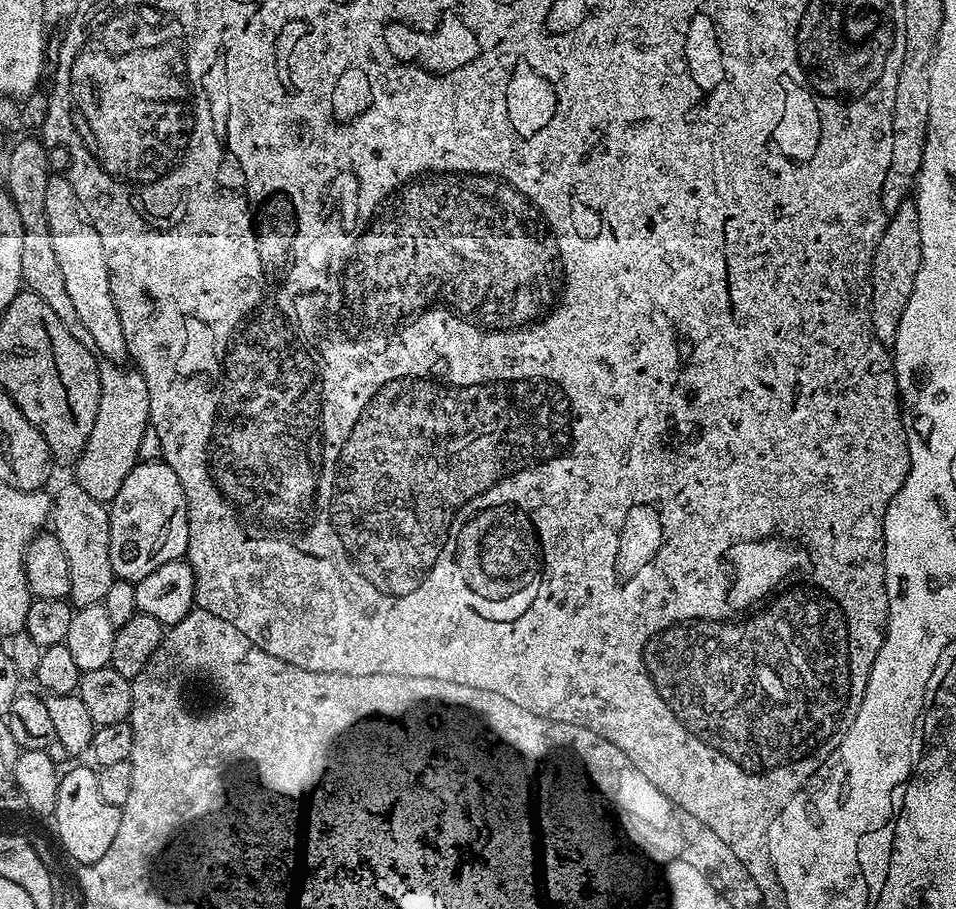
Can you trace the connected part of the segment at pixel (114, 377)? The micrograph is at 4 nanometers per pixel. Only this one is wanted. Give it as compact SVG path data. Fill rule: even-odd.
M106 359L100 360L98 418L94 418L90 442L86 442L86 450L82 450L74 466L74 483L82 486L90 498L105 506L111 505L122 482L126 482L126 474L130 474L140 460L142 434L146 434L150 426L150 394L146 382L140 372L126 367Z

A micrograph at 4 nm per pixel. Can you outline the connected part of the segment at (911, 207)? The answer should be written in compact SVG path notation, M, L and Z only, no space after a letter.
M909 198L902 202L896 212L891 213L888 225L874 250L872 259L872 329L885 346L896 343L898 326L902 322L902 314L906 314L906 302L910 302L910 294L914 294L914 282L918 278L918 270L922 263L922 229L918 226L918 210L915 199Z

